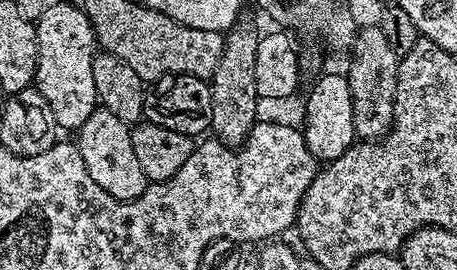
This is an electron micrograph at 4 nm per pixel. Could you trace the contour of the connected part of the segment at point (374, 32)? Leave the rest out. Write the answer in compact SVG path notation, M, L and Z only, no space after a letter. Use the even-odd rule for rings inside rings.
M379 25L361 26L357 30L350 48L351 55L346 74L350 85L350 101L354 105L356 139L379 141L392 129L398 56L394 49L390 49L390 41L386 41L386 33L382 33Z

